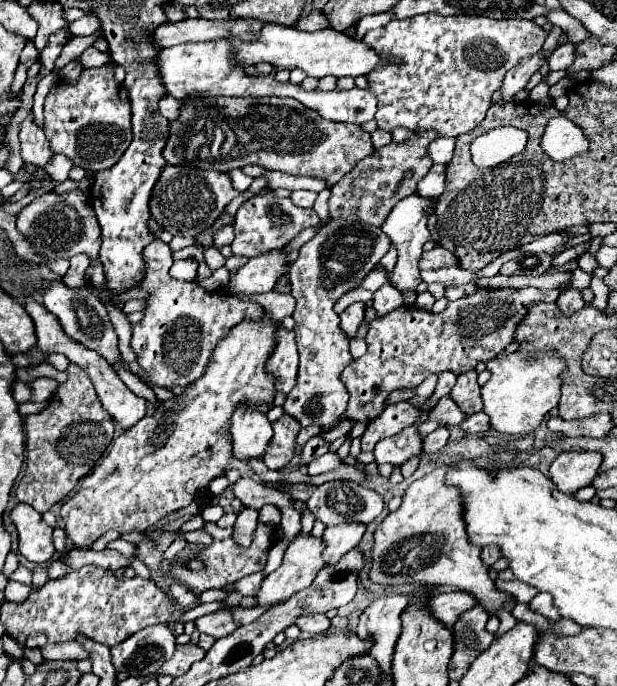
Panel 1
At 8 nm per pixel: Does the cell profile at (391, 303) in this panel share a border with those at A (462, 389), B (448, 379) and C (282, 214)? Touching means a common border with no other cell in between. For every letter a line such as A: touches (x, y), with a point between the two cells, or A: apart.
A: apart
B: apart
C: apart

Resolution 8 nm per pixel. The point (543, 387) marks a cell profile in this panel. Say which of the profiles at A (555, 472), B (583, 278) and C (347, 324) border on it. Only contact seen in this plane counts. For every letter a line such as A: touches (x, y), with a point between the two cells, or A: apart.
A: apart
B: apart
C: apart

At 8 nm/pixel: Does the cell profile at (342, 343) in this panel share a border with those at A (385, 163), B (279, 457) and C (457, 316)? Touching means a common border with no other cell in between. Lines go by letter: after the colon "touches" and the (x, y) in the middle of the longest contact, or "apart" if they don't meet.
A: touches (356, 220)
B: touches (294, 418)
C: touches (345, 388)

